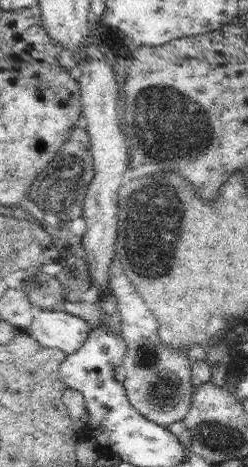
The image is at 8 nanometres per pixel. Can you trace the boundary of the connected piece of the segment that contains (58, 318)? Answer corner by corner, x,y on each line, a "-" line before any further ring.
37,309
28,334
41,347
60,349
66,355
71,355
83,347
90,330
91,326
79,316
63,310

